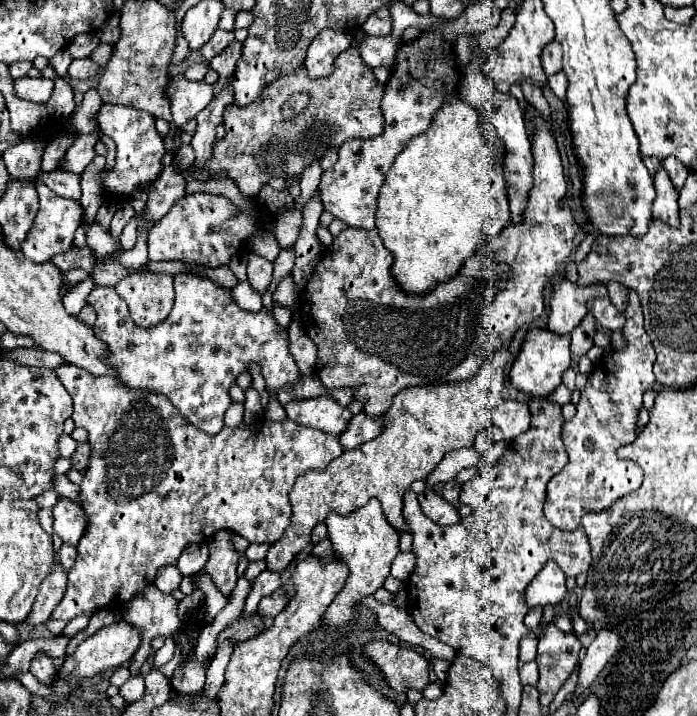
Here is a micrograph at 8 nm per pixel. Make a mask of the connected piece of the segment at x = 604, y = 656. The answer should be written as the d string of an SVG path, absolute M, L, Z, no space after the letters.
M598 631L596 639L586 649L586 657L580 663L580 675L578 675L578 687L576 693L582 693L590 687L590 683L598 677L598 673L604 669L604 665L612 659L612 655L618 649L622 635L618 631Z

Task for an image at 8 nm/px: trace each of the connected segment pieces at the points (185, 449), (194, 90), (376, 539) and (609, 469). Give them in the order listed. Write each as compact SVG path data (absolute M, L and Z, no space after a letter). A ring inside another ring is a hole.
M58 365L56 375L60 379L60 383L68 389L70 397L74 399L74 413L72 419L76 423L76 427L84 427L88 431L88 445L90 445L90 463L84 471L84 479L80 483L80 505L86 513L86 531L82 535L82 539L78 541L78 555L76 555L76 563L74 567L68 571L68 585L66 585L66 593L62 597L62 601L56 605L52 617L54 619L64 619L70 621L78 615L92 615L98 609L120 609L122 605L128 605L138 591L146 589L148 585L154 583L156 571L164 565L176 565L178 557L182 555L182 551L190 545L190 543L206 543L214 531L220 529L232 529L238 535L242 535L246 541L250 543L276 543L284 529L290 525L290 501L288 501L288 493L292 491L292 485L296 483L296 479L300 475L304 475L310 469L326 469L326 465L336 459L338 455L342 455L342 447L338 443L338 437L330 437L328 433L322 433L318 429L310 429L310 427L302 427L298 423L292 423L290 419L284 419L280 423L272 423L272 421L262 421L260 429L256 429L254 425L238 425L236 429L228 429L224 427L218 435L206 435L204 431L200 431L198 427L194 427L190 421L186 421L172 405L166 397L156 395L152 391L142 391L142 389L126 389L122 385L118 385L112 377L94 377L90 375L86 369L80 369L76 365Z
M174 77L166 89L166 95L172 101L172 119L176 125L174 139L178 141L182 125L196 117L212 101L212 86L202 81Z
M370 499L364 507L356 509L350 515L330 513L326 517L326 527L328 527L328 537L332 541L332 547L334 547L334 555L342 557L350 567L350 577L346 579L344 589L336 595L334 603L328 607L328 611L324 615L324 623L336 627L336 633L332 633L328 639L336 641L336 639L340 639L342 631L348 629L350 619L354 617L352 607L364 595L376 593L376 589L384 585L386 577L390 575L390 563L400 549L398 549L398 531L394 531L394 527L390 527L390 523L386 521L384 513L382 513L382 507L376 499Z
M630 291L624 317L626 325L622 333L626 337L626 347L594 363L592 377L582 389L578 401L578 413L574 419L566 421L562 429L568 463L558 475L554 475L554 479L550 479L544 503L546 519L562 531L574 531L586 511L602 511L612 507L618 497L636 491L642 483L642 469L632 461L618 459L616 449L636 439L634 425L638 421L638 411L642 409L642 393L656 383L652 373L656 353L642 327L642 309L634 291ZM586 439L594 441L592 451L586 449Z

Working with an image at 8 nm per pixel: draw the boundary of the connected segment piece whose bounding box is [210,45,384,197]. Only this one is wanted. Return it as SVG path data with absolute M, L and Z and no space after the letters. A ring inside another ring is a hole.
M358 45L342 51L342 55L334 59L332 75L322 79L310 79L306 75L306 65L302 63L298 71L282 75L282 79L274 79L274 83L270 83L270 87L266 87L254 103L246 107L232 103L226 107L226 137L214 145L210 171L226 169L242 195L256 197L272 177L302 175L302 171L310 167L314 159L322 159L330 147L338 149L348 139L370 139L380 135L384 129L384 117L380 111L382 95L384 85L378 83L372 69L362 61ZM296 93L308 93L310 103L302 115L286 119L282 115L282 107L290 95Z

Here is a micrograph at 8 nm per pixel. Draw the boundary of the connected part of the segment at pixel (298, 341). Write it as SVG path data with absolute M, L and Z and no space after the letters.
M300 323L290 325L290 351L294 355L294 361L298 363L298 369L302 375L312 375L316 365L316 345L306 335Z

